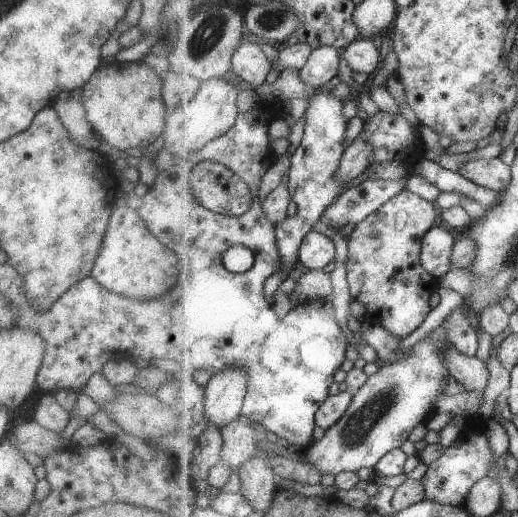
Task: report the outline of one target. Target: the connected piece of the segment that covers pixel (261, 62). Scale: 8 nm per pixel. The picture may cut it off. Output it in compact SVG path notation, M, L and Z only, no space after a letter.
M243 41L234 52L232 72L243 80L258 87L270 75L272 63L264 55L258 43Z

